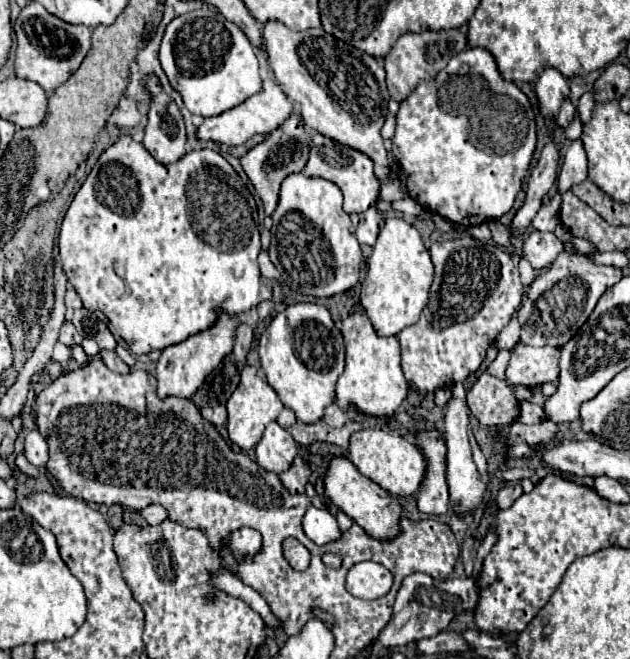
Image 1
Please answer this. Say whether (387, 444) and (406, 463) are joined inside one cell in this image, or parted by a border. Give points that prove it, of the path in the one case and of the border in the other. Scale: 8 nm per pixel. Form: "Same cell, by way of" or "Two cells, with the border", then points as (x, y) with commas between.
Same cell, by way of (401, 450)

